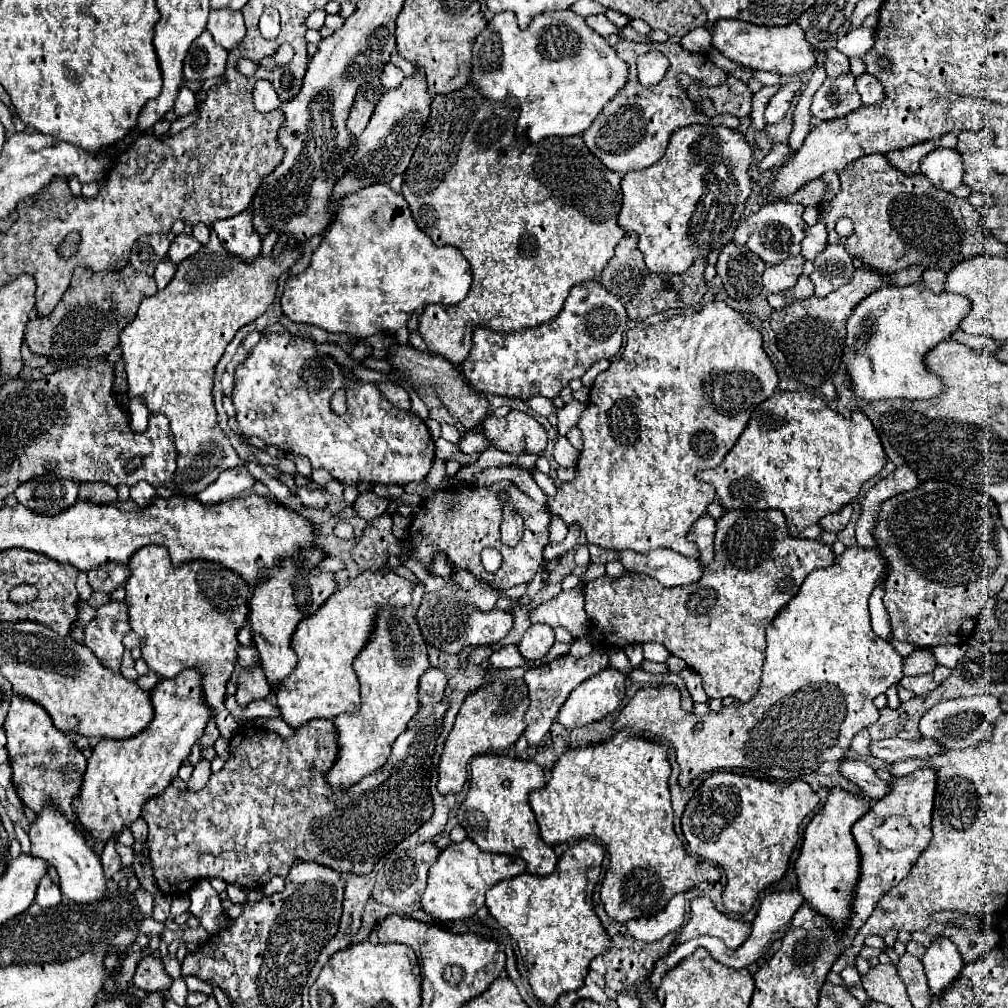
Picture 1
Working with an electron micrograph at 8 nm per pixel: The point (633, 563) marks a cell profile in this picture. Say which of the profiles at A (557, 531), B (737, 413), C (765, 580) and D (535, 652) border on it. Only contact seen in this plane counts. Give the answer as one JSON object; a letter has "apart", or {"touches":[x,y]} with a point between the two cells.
{"A":"apart","B":{"touches":[658,548]},"C":{"touches":[661,583]},"D":"apart"}

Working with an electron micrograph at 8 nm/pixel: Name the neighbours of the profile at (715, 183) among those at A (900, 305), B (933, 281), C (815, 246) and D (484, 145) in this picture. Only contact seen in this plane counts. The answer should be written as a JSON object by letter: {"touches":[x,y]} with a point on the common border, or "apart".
{"A":"apart","B":"apart","C":"apart","D":{"touches":[620,206]}}

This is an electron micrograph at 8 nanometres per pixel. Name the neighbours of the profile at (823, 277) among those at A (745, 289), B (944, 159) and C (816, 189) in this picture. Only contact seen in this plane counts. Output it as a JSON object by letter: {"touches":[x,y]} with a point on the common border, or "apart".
{"A":"apart","B":"apart","C":"apart"}

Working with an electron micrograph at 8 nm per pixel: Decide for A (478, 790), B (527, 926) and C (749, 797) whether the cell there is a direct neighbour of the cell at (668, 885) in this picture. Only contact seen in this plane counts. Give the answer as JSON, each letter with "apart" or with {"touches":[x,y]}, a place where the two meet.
{"A":{"touches":[535,815]},"B":{"touches":[594,839]},"C":{"touches":[707,861]}}

